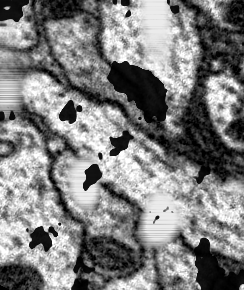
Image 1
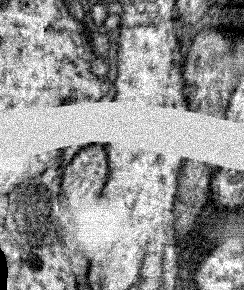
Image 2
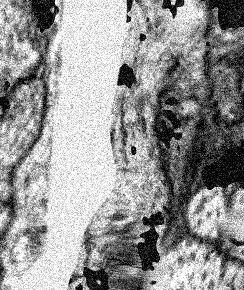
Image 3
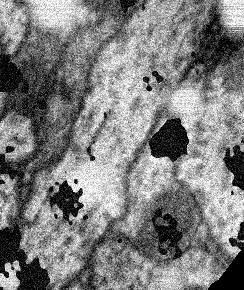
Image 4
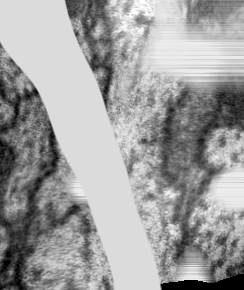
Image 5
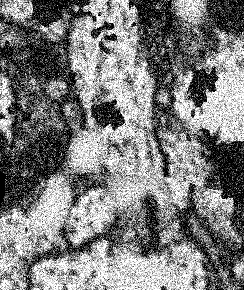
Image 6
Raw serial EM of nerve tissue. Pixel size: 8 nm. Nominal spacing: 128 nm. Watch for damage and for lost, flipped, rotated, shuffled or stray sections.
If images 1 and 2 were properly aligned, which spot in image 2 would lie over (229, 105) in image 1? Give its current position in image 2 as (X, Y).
(230, 267)

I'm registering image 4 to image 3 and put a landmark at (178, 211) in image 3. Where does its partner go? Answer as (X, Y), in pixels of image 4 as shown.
(32, 163)

